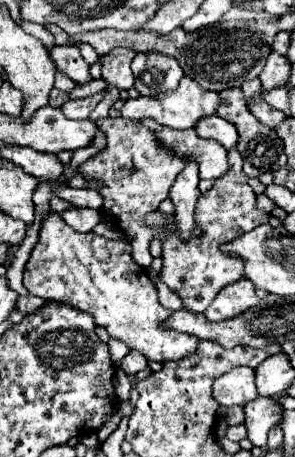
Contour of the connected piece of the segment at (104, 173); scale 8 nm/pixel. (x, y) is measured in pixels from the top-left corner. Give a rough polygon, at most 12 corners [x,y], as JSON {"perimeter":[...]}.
{"perimeter":[[125,117],[97,127],[107,147],[79,165],[103,215],[149,269],[145,215],[185,161]]}

